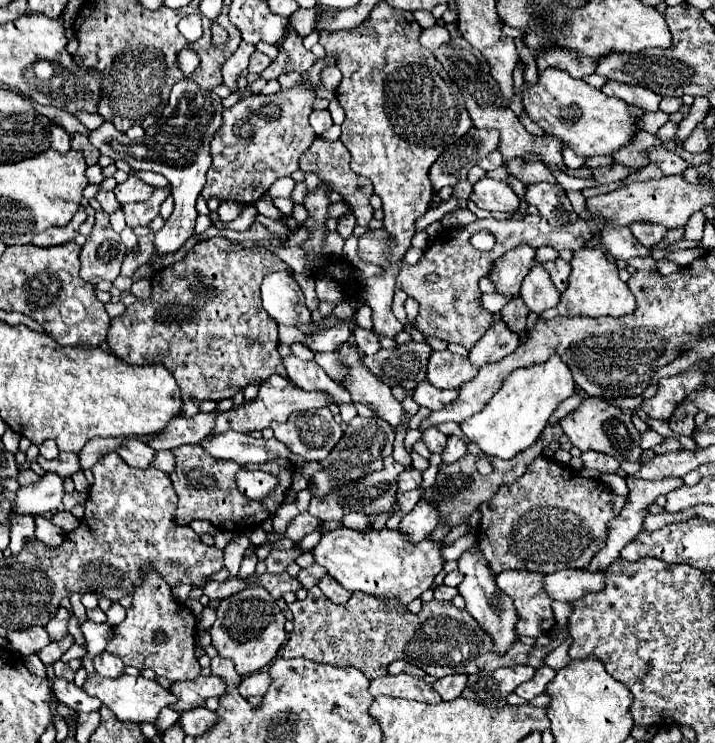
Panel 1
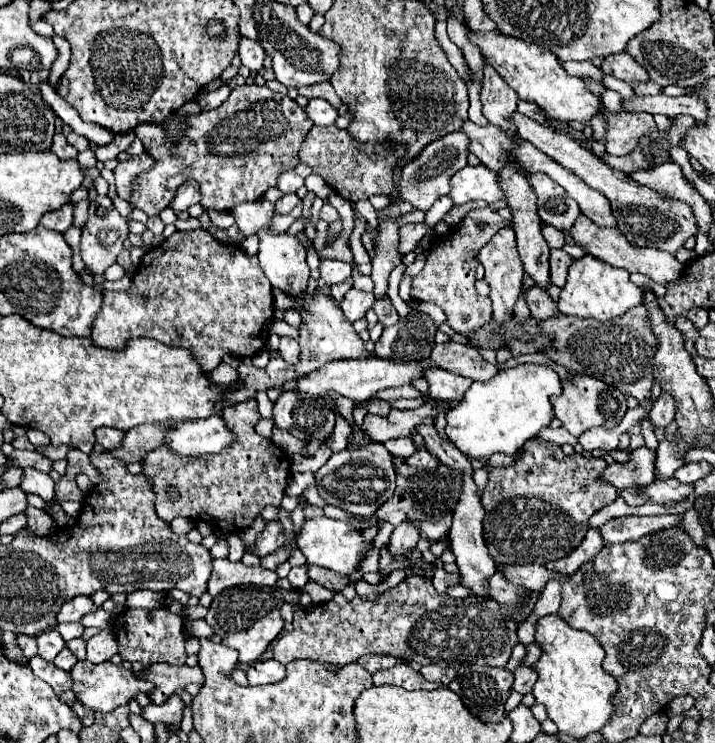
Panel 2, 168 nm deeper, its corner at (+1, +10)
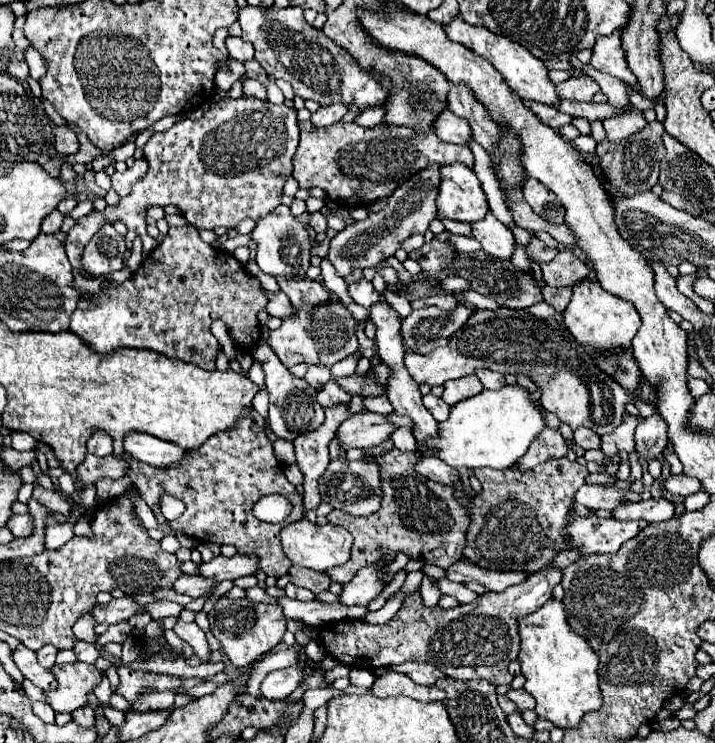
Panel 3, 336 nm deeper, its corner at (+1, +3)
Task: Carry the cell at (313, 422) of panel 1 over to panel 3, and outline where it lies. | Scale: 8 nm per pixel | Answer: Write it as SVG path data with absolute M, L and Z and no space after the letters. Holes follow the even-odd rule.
M260 342L252 348L252 358L262 362L262 370L266 372L266 390L270 392L270 428L280 440L294 440L300 434L316 430L324 422L324 408L316 400L316 390L306 384L304 378L292 376L284 364L280 364L278 356L268 348L268 344Z

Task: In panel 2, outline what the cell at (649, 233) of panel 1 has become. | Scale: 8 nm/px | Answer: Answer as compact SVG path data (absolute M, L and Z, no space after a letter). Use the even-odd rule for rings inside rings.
M514 113L514 123L518 127L518 135L524 141L536 145L550 159L554 159L556 163L570 169L588 187L600 191L610 201L612 215L616 217L618 229L626 235L628 241L634 241L634 245L662 249L662 251L668 251L668 253L674 255L686 243L686 239L698 235L698 223L696 223L688 203L678 201L678 199L668 201L668 199L658 197L652 189L632 181L630 175L610 169L600 157L596 157L588 147L584 147L582 143L572 139L570 135L548 129L548 127L540 125L538 121L534 121L534 119L526 117L526 115L520 115L520 113Z

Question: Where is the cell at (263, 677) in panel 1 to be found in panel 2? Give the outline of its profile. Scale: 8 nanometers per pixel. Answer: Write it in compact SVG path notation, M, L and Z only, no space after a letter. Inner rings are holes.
M276 659L268 661L256 661L248 669L248 683L250 685L266 685L266 683L278 683L286 677L286 667L278 663Z

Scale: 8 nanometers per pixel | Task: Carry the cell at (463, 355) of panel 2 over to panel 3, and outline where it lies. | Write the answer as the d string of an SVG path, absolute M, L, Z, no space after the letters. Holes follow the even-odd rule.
M478 370L476 372L476 376L478 376L478 380L484 384L484 388L488 388L488 390L498 390L498 388L502 388L506 382L504 382L504 376L502 374L498 374L498 372L492 372L492 370Z

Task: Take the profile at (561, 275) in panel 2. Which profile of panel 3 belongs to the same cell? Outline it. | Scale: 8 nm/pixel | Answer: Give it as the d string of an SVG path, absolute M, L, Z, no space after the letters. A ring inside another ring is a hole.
M560 250L552 262L542 264L542 272L548 286L574 286L588 276L588 268L572 250Z

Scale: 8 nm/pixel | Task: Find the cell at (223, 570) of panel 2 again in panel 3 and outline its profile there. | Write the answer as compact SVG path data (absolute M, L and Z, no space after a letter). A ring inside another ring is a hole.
M180 576L176 582L174 582L174 590L176 592L182 592L182 594L188 594L192 598L200 598L212 590L216 590L218 586L218 580L210 580L210 578L204 578L204 576Z

